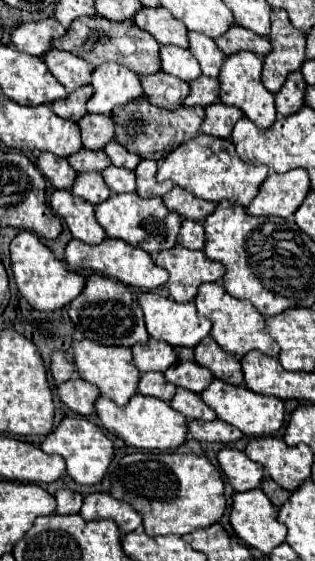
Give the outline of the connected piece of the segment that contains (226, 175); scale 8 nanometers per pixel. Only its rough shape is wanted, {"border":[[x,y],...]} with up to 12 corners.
{"border":[[199,134],[161,160],[157,180],[249,206],[269,174],[231,140]]}

